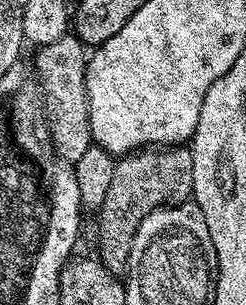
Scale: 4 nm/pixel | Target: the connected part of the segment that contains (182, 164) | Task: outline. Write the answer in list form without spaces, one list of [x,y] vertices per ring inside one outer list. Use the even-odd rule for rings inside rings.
[[[149,146],[143,150],[121,156],[114,166],[114,178],[106,198],[98,209],[100,216],[100,253],[98,259],[109,272],[120,274],[128,267],[130,246],[138,226],[154,210],[185,203],[191,197],[194,186],[194,162],[188,146]]]

